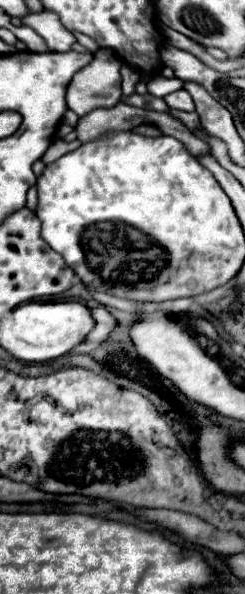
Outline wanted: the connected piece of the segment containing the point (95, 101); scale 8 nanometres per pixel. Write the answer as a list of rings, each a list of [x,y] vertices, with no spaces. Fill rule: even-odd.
[[[109,48],[97,50],[93,62],[73,76],[67,88],[67,106],[79,116],[85,116],[97,108],[115,106],[121,100],[121,74],[119,74],[121,66],[123,66],[123,60],[113,50]]]

